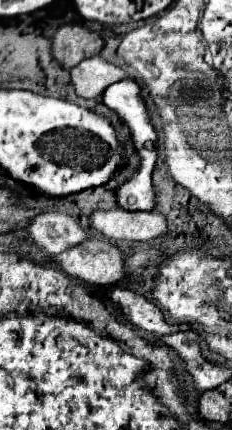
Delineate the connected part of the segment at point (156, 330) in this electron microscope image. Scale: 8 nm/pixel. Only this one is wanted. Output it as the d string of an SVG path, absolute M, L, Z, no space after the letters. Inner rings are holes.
M113 288L109 296L115 304L119 304L125 318L131 320L131 324L135 324L137 328L143 328L143 330L153 332L157 336L173 334L173 332L179 332L179 330L191 330L189 324L169 324L169 322L165 322L163 312L155 302L149 302L145 296L139 296L131 290Z

